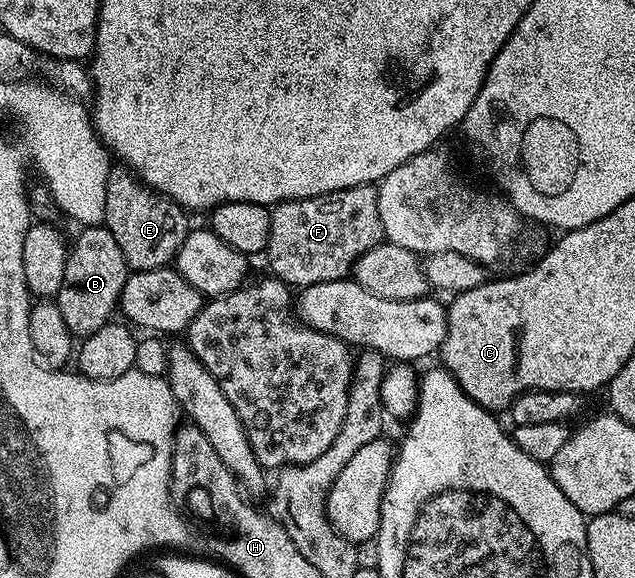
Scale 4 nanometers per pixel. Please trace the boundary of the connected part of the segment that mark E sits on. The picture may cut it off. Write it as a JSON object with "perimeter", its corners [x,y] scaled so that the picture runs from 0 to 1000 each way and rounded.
{"perimeter":[[[178,291],[169,311],[169,367],[164,391],[181,408],[205,469],[249,467],[277,448],[288,415],[298,407],[299,372],[280,349],[228,320],[208,294]]]}

